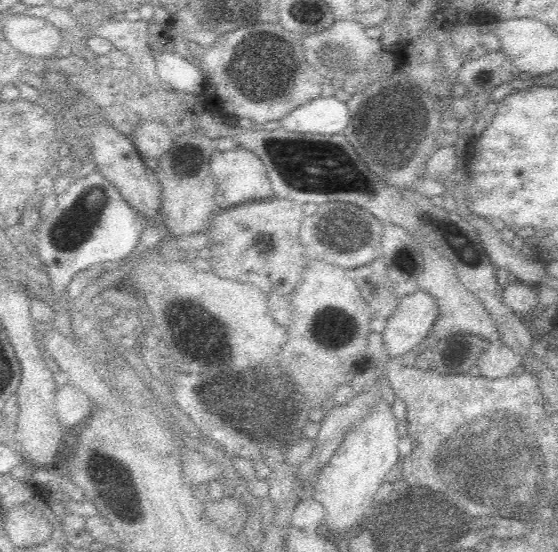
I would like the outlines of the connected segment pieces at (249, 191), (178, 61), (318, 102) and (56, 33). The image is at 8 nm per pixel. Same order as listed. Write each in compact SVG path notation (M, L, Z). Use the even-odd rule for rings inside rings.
M234 148L228 152L216 150L211 156L210 171L214 174L214 180L218 186L216 202L220 208L230 208L248 200L262 200L270 196L270 180L264 174L266 172L264 162L246 148Z
M166 52L158 54L156 68L158 68L160 78L166 84L170 84L174 90L200 94L204 88L204 76L202 76L200 68L174 52L172 54L166 54Z
M319 96L284 116L280 126L290 132L333 135L344 130L350 120L350 110L350 104L340 102L333 96Z
M10 14L1 25L6 40L16 46L16 50L24 54L32 54L36 58L46 58L46 54L54 54L60 46L60 30L46 24L42 18L32 18L24 14Z

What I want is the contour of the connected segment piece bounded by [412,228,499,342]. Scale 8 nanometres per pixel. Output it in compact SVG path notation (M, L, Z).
M416 230L412 232L413 242L416 243L418 251L422 253L423 271L417 278L416 285L418 288L428 292L436 299L438 303L438 318L435 326L432 327L430 336L426 338L446 338L454 336L454 334L474 334L482 339L496 341L499 338L498 327L495 324L490 313L486 311L484 305L477 299L476 296L471 295L467 288L459 281L459 276L454 270L453 262L444 256L432 243L427 236L423 236L421 232Z

